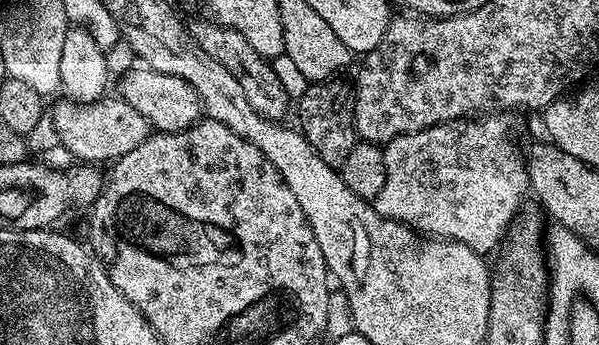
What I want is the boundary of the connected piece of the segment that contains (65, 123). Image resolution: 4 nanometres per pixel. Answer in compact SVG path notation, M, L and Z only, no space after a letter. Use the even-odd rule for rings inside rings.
M103 96L96 102L79 102L75 104L69 100L61 100L54 106L54 111L49 111L48 118L54 121L54 134L57 145L63 146L64 149L82 164L113 164L119 158L123 158L128 152L132 152L132 148L140 148L140 144L144 144L144 140L149 138L152 133L152 127L149 122L144 120L144 116L140 116L140 112L136 112L136 108L132 108L132 104L128 104L120 96Z

